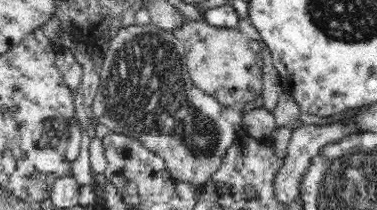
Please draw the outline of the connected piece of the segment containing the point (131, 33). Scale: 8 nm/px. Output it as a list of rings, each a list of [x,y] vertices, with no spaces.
[[[135,23],[116,30],[109,44],[110,51],[105,55],[99,71],[98,93],[88,112],[89,117],[96,116],[99,123],[106,125],[110,132],[140,140],[148,150],[162,157],[173,181],[180,180],[194,184],[194,187],[208,181],[221,168],[226,150],[237,137],[243,118],[238,107],[222,106],[214,96],[196,87],[186,65],[187,53],[172,31],[152,23],[145,26]]]

